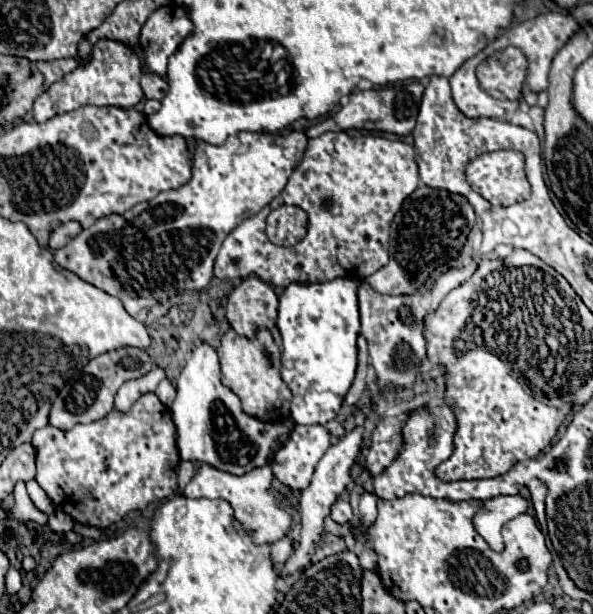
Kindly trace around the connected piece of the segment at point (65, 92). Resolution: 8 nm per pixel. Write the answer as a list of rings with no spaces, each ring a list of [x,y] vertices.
[[[99,39],[93,47],[89,63],[85,63],[83,67],[79,65],[75,71],[67,73],[61,81],[53,83],[43,95],[35,99],[33,117],[37,123],[45,123],[53,115],[67,113],[83,105],[99,105],[99,107],[115,105],[115,107],[129,109],[143,99],[143,89],[139,85],[139,79],[141,79],[139,55],[125,43],[111,41],[111,39]]]

